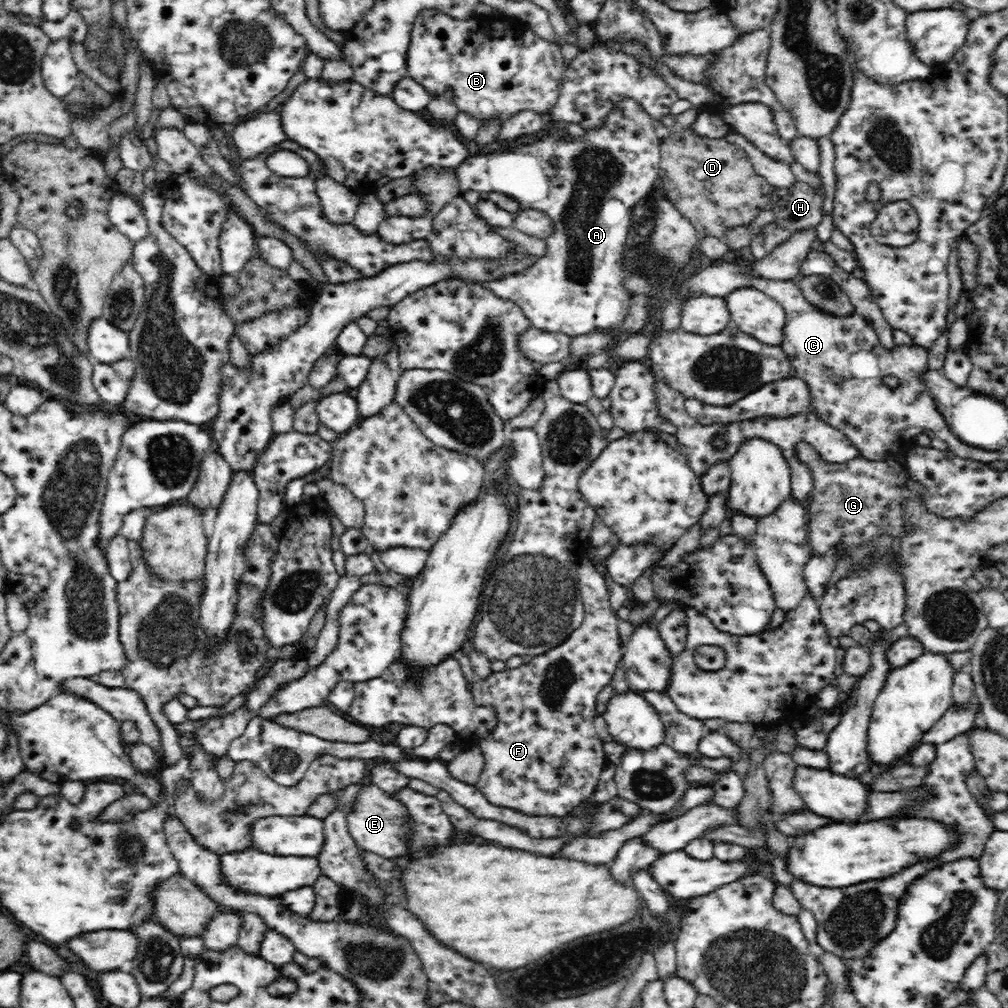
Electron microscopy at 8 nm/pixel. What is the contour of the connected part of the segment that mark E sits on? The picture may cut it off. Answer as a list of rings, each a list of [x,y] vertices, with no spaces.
[[[374,783],[363,784],[361,786],[361,791],[355,796],[353,809],[346,815],[347,829],[350,837],[354,839],[354,843],[358,844],[360,849],[385,857],[386,859],[392,858],[392,860],[394,860],[396,856],[400,856],[400,858],[408,856],[404,854],[405,849],[401,843],[401,835],[405,834],[405,821],[401,820],[404,818],[405,806],[402,805],[401,802],[394,800],[388,793],[384,792]]]

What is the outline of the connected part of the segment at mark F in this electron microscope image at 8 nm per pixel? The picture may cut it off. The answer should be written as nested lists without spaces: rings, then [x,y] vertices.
[[[584,556],[580,560],[578,582],[584,617],[581,625],[568,635],[560,646],[533,656],[530,662],[517,668],[492,671],[486,678],[474,682],[474,702],[478,706],[493,706],[498,711],[496,734],[482,742],[484,768],[475,787],[494,806],[520,810],[530,816],[562,816],[574,810],[582,800],[590,799],[596,790],[602,769],[608,764],[603,742],[594,729],[594,717],[599,694],[612,682],[624,649],[618,631],[618,615],[607,594],[603,572]]]

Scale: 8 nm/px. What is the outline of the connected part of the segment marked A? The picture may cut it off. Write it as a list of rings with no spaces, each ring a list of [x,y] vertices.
[[[621,98],[613,104],[613,108],[609,110],[605,118],[601,120],[600,124],[596,127],[592,127],[592,130],[586,130],[584,138],[582,140],[572,140],[570,133],[562,134],[548,134],[548,136],[540,136],[536,138],[536,142],[528,142],[528,144],[522,144],[522,146],[500,146],[496,152],[488,152],[488,154],[474,154],[474,156],[468,156],[465,162],[462,162],[457,167],[457,177],[460,185],[460,194],[464,191],[478,191],[479,193],[489,193],[496,191],[513,198],[524,209],[534,209],[545,212],[553,222],[552,234],[549,234],[545,239],[546,250],[538,255],[538,258],[534,265],[529,266],[523,272],[518,272],[516,275],[510,275],[507,277],[502,276],[498,280],[478,282],[473,279],[472,282],[476,282],[478,286],[483,286],[490,293],[494,293],[498,298],[504,298],[506,301],[513,302],[516,306],[519,306],[525,317],[531,322],[532,327],[536,327],[542,331],[560,332],[567,334],[568,336],[580,336],[586,333],[608,333],[609,336],[619,337],[619,334],[623,330],[623,322],[627,318],[627,314],[630,312],[632,296],[626,289],[626,271],[624,267],[624,250],[626,250],[626,240],[628,240],[628,232],[630,232],[631,217],[630,211],[632,207],[641,198],[645,198],[646,194],[652,190],[656,178],[659,178],[659,165],[661,162],[660,144],[656,132],[654,131],[655,119],[648,111],[644,110],[642,104],[633,98]]]

